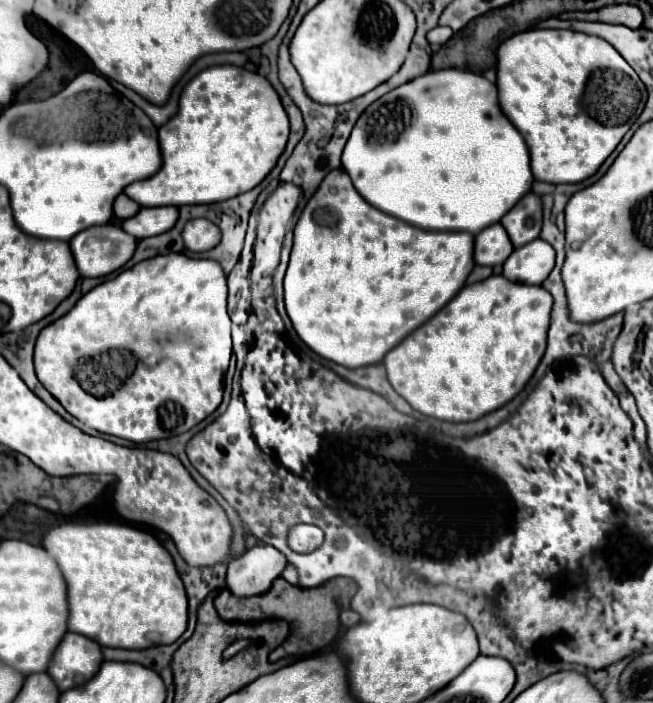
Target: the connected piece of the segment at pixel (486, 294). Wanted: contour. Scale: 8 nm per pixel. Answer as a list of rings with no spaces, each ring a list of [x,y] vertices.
[[[490,276],[464,286],[434,318],[416,328],[384,356],[388,382],[420,414],[448,422],[470,422],[510,402],[532,378],[544,350],[552,296],[542,286],[526,286]]]

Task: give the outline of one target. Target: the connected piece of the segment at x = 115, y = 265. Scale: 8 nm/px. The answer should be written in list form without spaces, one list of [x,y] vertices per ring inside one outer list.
[[[104,224],[86,228],[74,236],[70,250],[82,278],[100,278],[116,272],[132,258],[136,238],[122,232],[120,226]]]

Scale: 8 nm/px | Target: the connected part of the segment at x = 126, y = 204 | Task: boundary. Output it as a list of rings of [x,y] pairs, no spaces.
[[[126,194],[116,196],[116,200],[114,200],[114,216],[116,216],[118,220],[130,218],[130,216],[134,216],[138,210],[140,210],[140,206],[134,204],[134,200],[130,200]]]

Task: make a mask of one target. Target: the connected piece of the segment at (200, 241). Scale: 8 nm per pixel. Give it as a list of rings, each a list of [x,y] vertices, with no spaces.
[[[194,218],[186,222],[182,230],[182,240],[184,240],[184,246],[192,252],[206,252],[218,244],[220,232],[218,232],[218,226],[212,224],[210,220]]]

